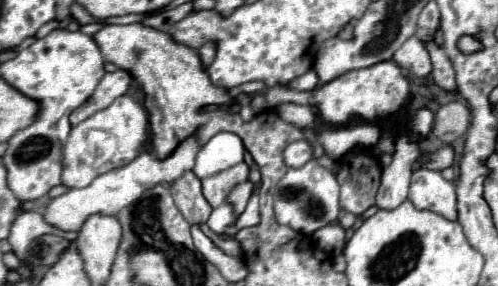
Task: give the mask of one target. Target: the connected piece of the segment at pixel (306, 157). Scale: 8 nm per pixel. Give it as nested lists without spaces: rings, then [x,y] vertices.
[[[297,140],[283,150],[285,164],[291,168],[301,168],[303,164],[307,164],[311,160],[311,154],[313,154],[313,150],[307,140]]]

